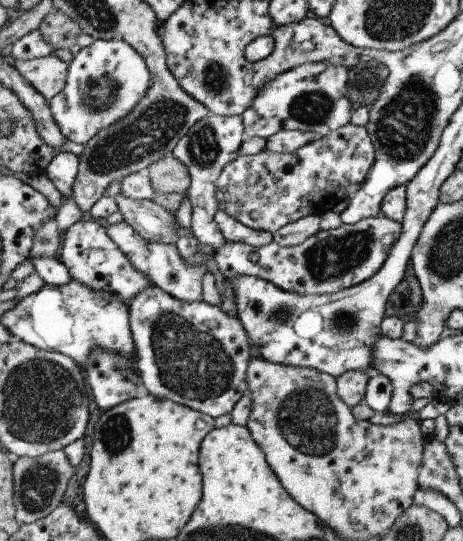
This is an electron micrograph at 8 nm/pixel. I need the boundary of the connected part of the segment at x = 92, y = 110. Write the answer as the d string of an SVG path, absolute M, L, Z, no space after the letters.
M97 39L89 47L75 50L67 86L49 105L63 135L84 145L103 128L129 115L151 86L147 60L128 41Z

